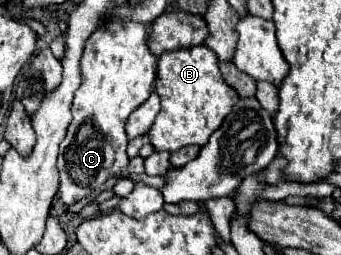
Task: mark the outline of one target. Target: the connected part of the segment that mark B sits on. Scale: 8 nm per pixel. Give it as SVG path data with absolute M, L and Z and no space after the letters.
M207 46L179 48L163 52L159 56L155 92L161 98L161 112L157 114L149 136L155 150L175 152L189 144L205 146L209 136L221 126L225 116L231 112L239 94L225 84L217 54Z

